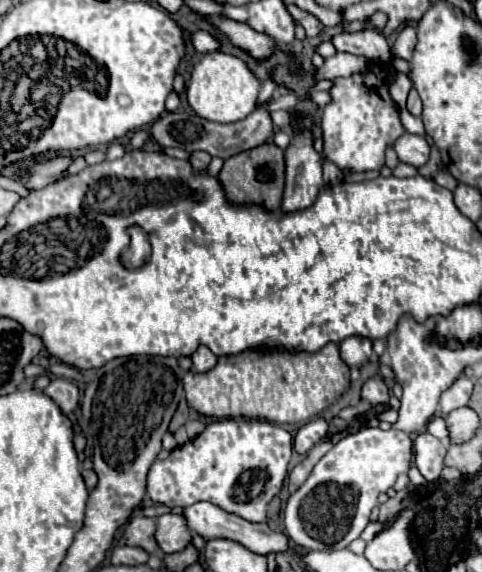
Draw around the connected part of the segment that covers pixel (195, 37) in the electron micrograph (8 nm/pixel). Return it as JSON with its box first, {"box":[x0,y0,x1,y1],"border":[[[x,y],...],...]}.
{"box":[192,32,220,54],"border":[[[194,32],[192,33],[192,46],[198,50],[200,54],[206,52],[214,52],[220,48],[220,42],[216,36],[212,36],[210,32]]]}

